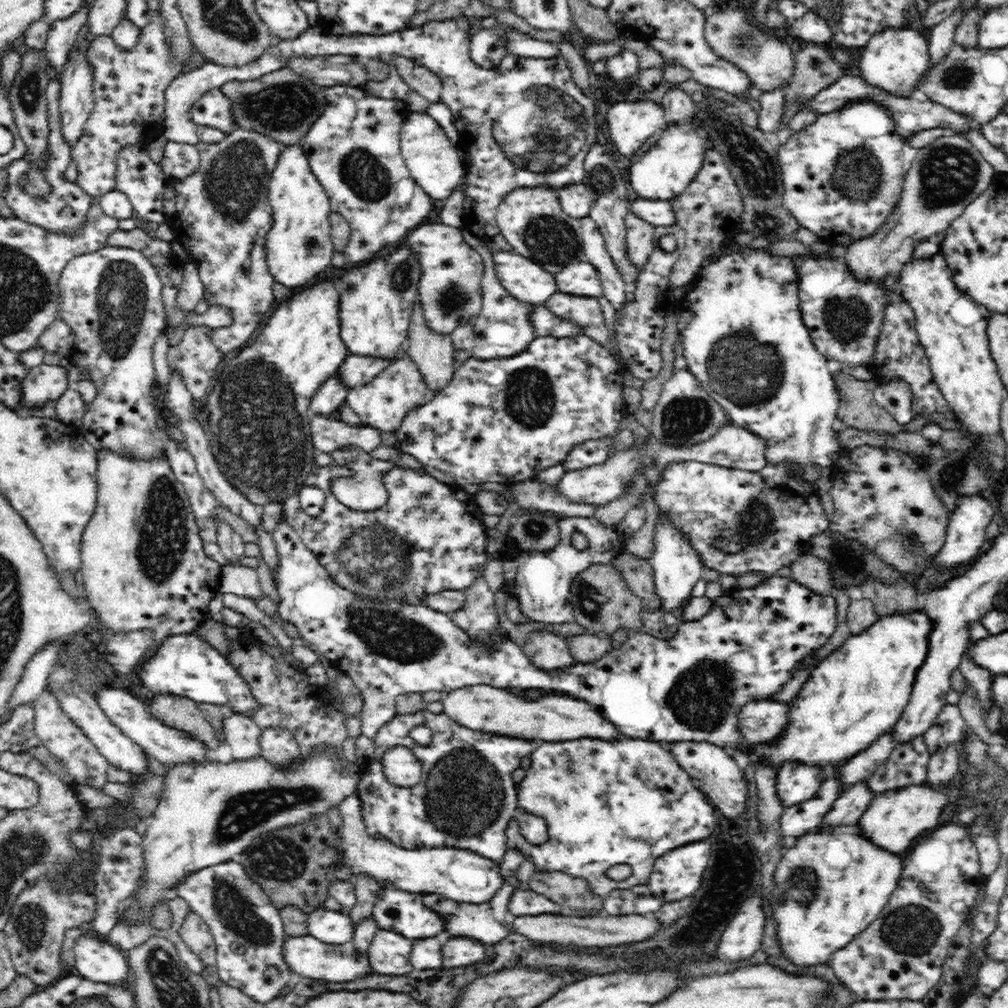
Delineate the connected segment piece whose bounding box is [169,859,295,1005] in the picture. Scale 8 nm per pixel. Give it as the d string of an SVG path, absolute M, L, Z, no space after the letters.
M238 859L196 870L190 876L182 878L178 884L174 884L169 895L184 899L191 911L204 919L209 927L215 940L217 973L222 983L240 989L256 1002L269 1005L278 996L280 988L295 979L282 959L282 942L287 934L279 911L270 902L262 887L250 880Z

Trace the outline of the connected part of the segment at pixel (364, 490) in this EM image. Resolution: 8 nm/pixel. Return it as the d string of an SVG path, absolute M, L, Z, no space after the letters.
M355 446L332 451L331 456L332 462L350 468L350 470L354 471L354 474L350 477L336 476L336 478L332 478L330 484L327 485L328 490L330 490L330 493L338 499L338 502L344 504L344 506L362 512L378 510L379 508L386 506L389 494L383 483L382 477L383 473L388 472L390 468L394 468L394 466L397 465L402 468L406 466L408 468L424 468L422 463L406 453L401 454L397 462L384 461L372 458L370 453L364 452L364 450Z

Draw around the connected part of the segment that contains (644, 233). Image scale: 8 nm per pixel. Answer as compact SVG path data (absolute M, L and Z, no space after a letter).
M630 211L625 216L626 225L626 257L632 267L639 270L648 262L655 246L654 227L644 220L634 217Z

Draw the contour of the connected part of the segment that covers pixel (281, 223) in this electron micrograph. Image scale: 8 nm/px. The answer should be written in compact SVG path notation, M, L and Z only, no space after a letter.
M300 143L286 145L271 172L269 182L269 203L273 210L273 225L266 239L267 263L275 282L285 287L301 287L322 274L334 256L334 245L331 239L329 214L332 212L330 197L320 184L318 177L312 172L308 157Z

